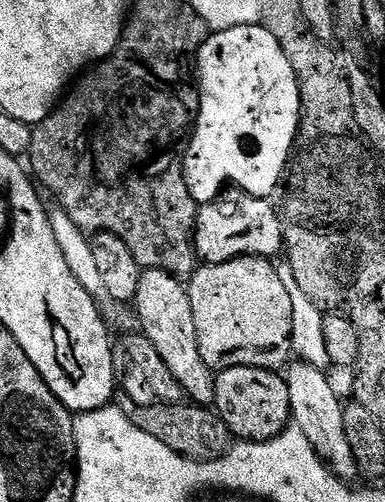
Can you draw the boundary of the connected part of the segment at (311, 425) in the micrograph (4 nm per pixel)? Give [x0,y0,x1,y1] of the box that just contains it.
[285,362,358,482]

